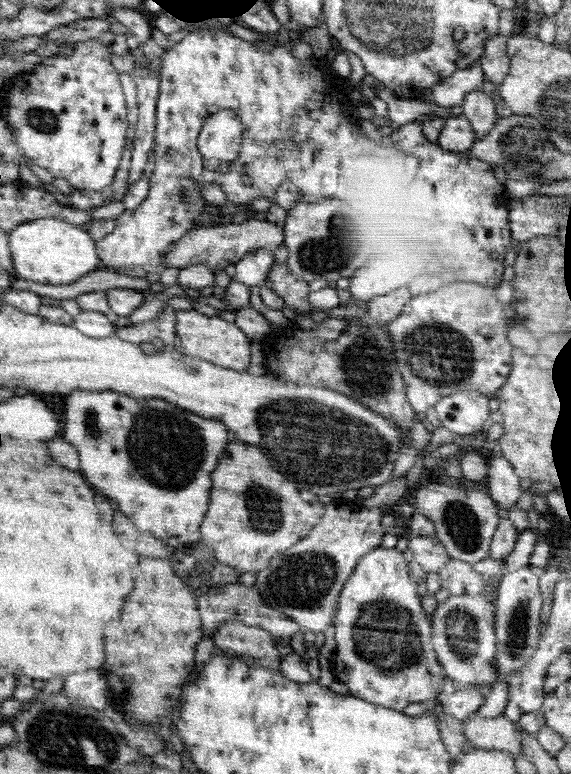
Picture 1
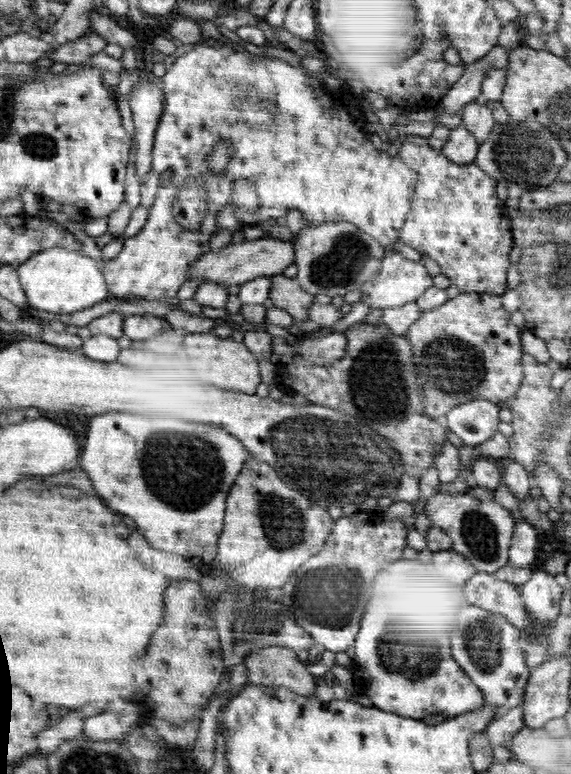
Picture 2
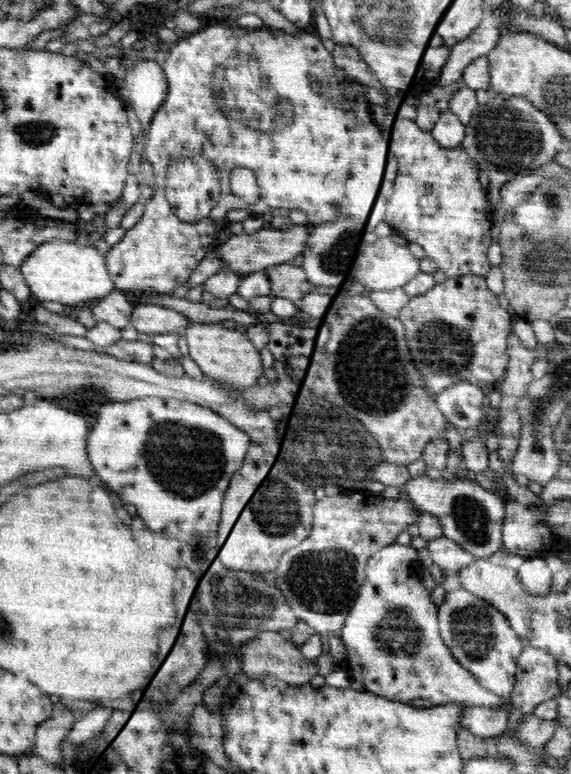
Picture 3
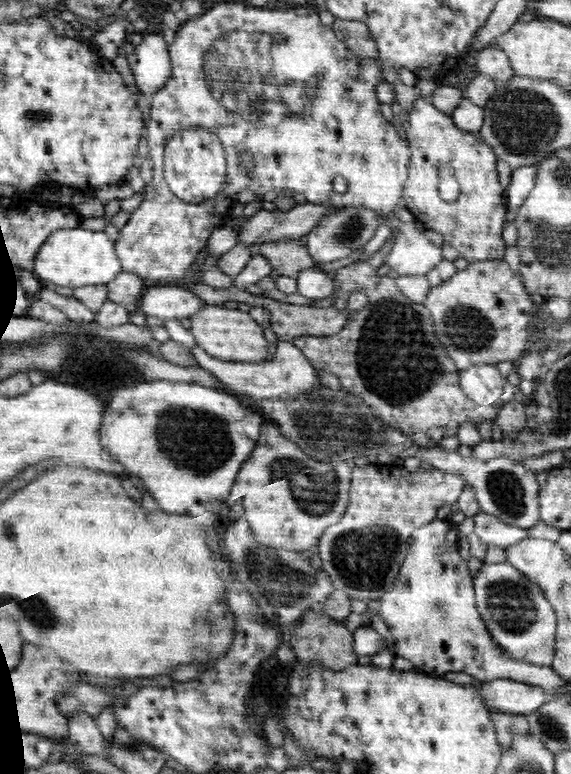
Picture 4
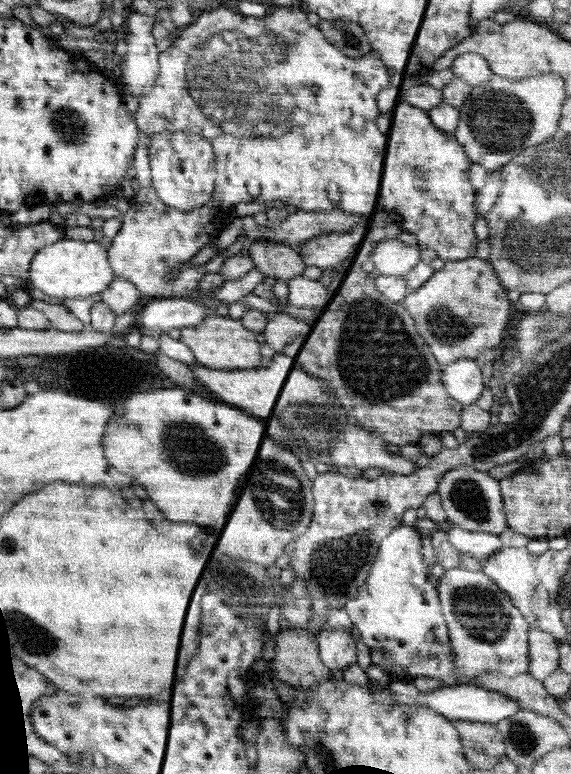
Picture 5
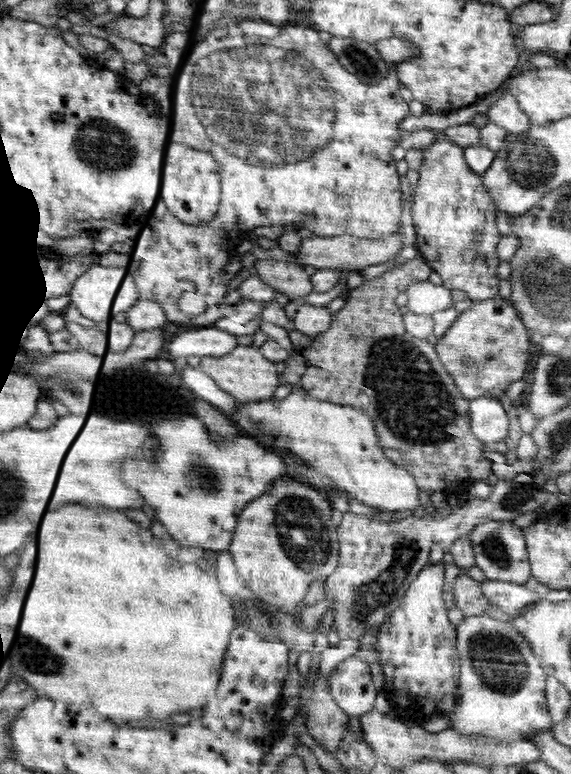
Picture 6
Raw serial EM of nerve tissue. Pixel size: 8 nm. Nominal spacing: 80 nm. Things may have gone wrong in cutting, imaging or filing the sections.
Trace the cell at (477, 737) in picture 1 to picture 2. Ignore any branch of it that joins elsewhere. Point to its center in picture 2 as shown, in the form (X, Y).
(533, 748)

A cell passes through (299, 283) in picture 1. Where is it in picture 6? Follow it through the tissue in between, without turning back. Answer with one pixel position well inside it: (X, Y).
(284, 277)

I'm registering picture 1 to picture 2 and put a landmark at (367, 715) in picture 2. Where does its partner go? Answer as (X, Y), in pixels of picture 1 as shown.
(343, 700)

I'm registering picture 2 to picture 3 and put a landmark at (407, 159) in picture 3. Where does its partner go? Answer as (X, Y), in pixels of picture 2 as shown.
(420, 176)

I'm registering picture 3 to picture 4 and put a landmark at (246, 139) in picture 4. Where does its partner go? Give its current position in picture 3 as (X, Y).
(243, 158)

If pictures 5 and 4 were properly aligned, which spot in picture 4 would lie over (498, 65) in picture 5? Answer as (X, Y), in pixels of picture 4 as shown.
(522, 66)

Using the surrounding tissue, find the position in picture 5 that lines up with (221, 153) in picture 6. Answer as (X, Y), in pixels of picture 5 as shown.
(212, 134)

